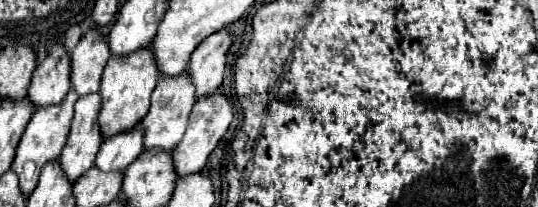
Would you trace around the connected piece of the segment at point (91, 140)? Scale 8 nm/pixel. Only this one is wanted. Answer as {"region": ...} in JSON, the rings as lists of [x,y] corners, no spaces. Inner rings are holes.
{"region":[[[99,94],[91,98],[79,98],[75,102],[75,116],[59,164],[71,184],[75,184],[95,162],[95,154],[103,142],[99,138],[99,126],[95,126],[95,114],[99,112]]]}

